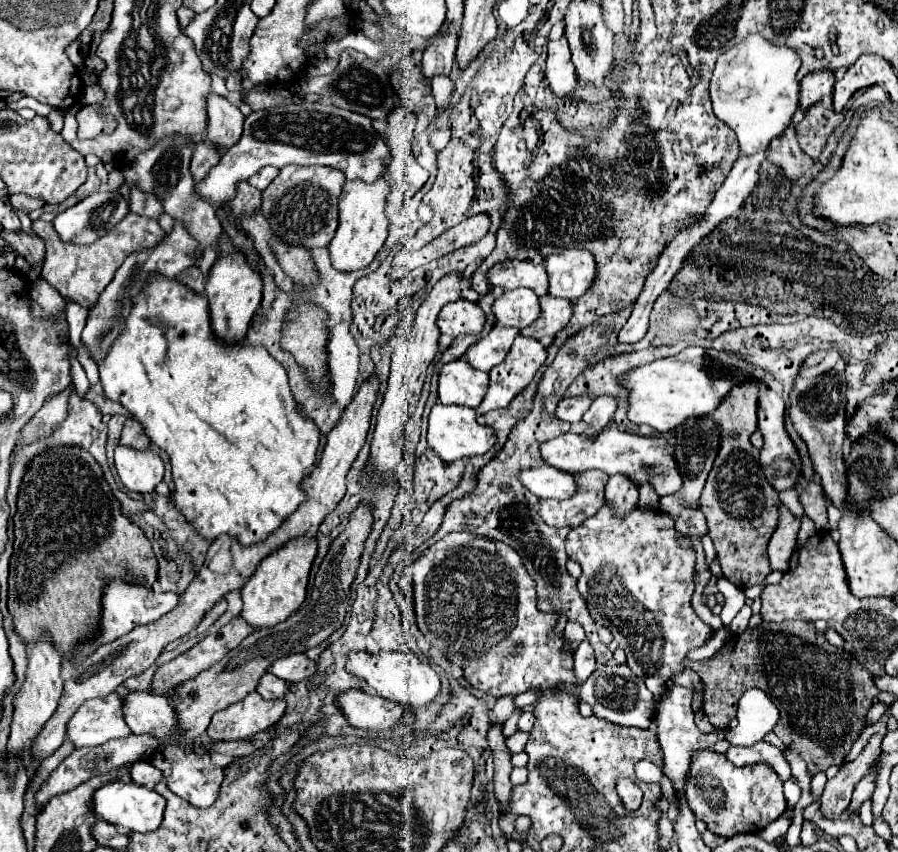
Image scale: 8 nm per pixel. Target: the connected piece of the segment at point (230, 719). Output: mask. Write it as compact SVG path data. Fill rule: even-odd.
M249 693L243 701L233 703L231 707L215 713L207 735L213 741L231 741L231 739L247 739L259 731L273 727L285 711L283 699L265 701L259 693Z

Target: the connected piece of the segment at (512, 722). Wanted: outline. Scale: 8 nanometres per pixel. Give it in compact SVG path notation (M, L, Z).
M515 709L511 718L503 725L502 734L505 738L513 735L517 729L517 721L523 712L520 709Z

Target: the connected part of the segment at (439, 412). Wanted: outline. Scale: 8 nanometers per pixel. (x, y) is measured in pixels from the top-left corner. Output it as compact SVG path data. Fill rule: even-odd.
M435 403L429 413L429 431L427 431L429 447L445 461L451 463L455 459L483 455L495 445L495 433L487 425L479 425L475 419L475 411L471 407L459 405L441 405Z

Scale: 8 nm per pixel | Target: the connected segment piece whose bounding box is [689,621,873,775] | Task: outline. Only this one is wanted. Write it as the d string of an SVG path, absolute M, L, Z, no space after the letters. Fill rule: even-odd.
M763 621L755 629L733 635L711 659L689 663L689 667L703 681L703 713L707 715L709 723L719 731L727 731L737 725L739 697L751 687L761 687L781 713L779 723L775 725L775 735L785 743L787 749L793 749L803 757L811 775L825 771L829 765L841 765L843 757L851 751L851 743L861 735L865 727L863 683L873 683L871 673L851 653L833 647L825 639L825 635L813 627L813 623Z

